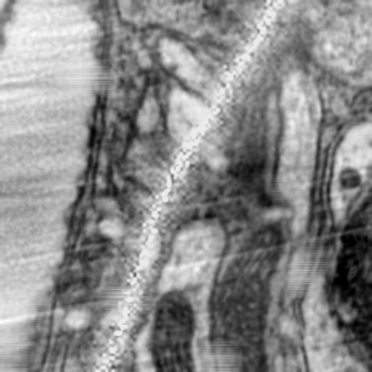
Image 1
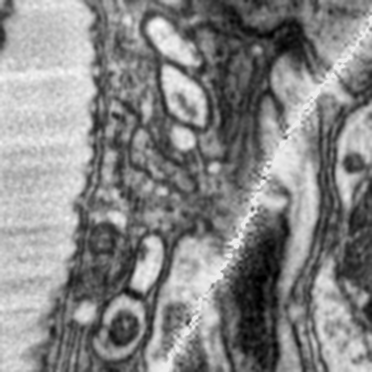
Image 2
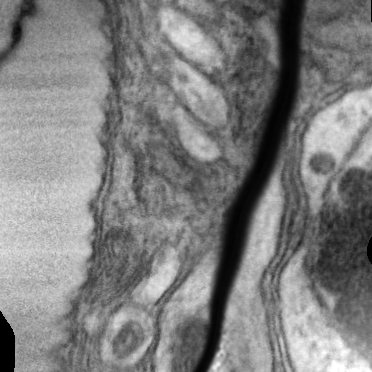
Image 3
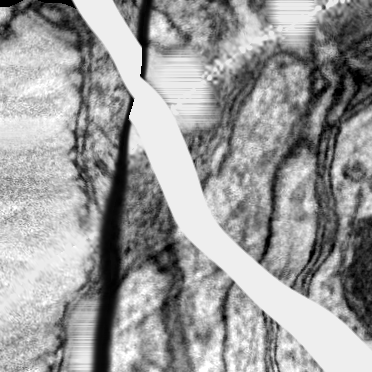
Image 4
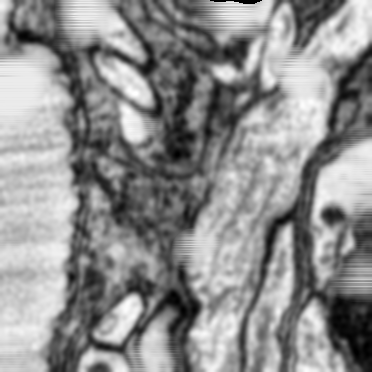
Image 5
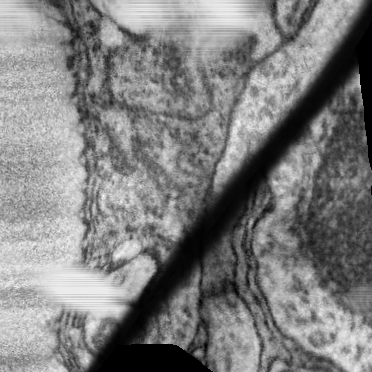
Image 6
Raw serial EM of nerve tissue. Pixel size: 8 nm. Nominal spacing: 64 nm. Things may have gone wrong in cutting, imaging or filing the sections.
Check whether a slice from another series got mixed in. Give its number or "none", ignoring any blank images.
none

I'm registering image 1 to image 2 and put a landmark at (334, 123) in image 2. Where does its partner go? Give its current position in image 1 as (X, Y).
(332, 139)

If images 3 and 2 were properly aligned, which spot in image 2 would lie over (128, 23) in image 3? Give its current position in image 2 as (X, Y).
(107, 20)

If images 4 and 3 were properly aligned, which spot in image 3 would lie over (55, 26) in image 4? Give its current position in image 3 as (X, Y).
(80, 5)

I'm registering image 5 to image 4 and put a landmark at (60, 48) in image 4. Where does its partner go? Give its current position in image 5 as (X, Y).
(57, 59)

